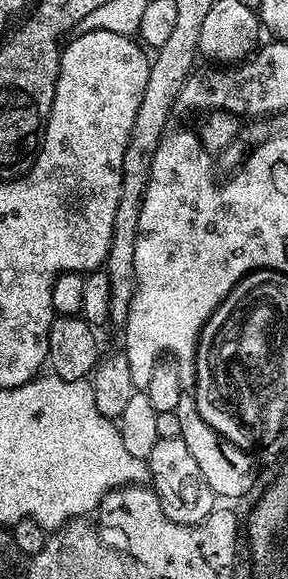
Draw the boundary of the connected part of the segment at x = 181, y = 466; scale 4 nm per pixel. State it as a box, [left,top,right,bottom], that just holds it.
[148,438,216,526]

